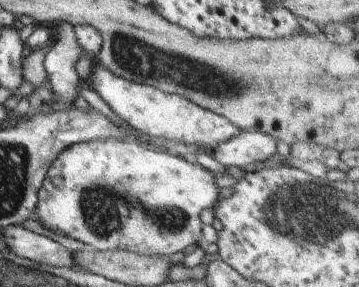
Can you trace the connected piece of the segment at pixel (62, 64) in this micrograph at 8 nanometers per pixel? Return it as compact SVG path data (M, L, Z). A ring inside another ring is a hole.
M56 22L56 42L46 52L43 60L43 68L50 83L52 92L52 108L56 112L74 108L72 102L80 97L78 91L78 75L75 71L75 63L78 60L82 48L78 46L74 36L74 24L68 22Z

